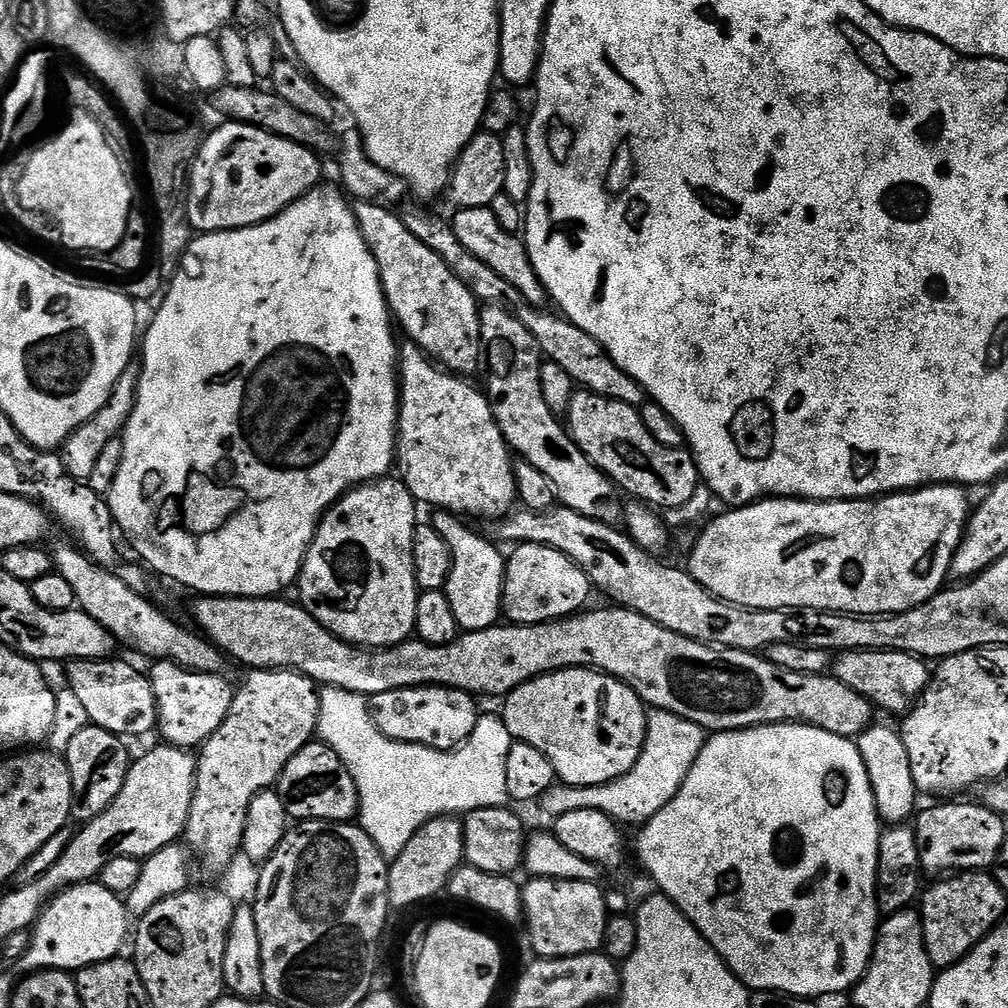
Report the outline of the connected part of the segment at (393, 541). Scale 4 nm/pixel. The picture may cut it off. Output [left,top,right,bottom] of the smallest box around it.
[299,478,418,650]

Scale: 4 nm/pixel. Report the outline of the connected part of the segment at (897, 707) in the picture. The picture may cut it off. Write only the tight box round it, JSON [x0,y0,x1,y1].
[834,652,930,714]

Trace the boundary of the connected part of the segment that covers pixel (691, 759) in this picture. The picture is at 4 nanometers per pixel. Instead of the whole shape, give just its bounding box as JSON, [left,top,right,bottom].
[538,708,706,826]

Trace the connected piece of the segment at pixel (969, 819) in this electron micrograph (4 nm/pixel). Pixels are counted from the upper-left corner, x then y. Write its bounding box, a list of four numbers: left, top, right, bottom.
[914,802,1006,874]

